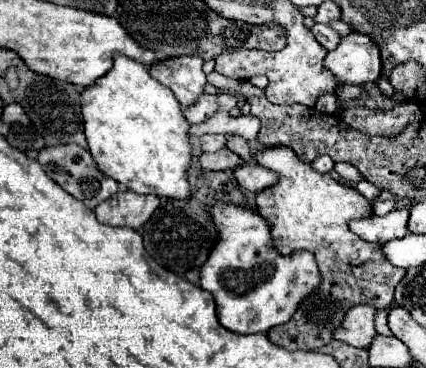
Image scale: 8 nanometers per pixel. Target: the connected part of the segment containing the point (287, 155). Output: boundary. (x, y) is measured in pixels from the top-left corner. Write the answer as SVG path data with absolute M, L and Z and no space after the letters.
M271 147L271 149L259 151L257 153L257 163L279 175L279 183L273 189L257 193L257 211L271 225L273 245L275 245L277 253L281 253L281 255L291 255L295 251L311 251L315 255L319 253L319 257L315 257L315 261L317 261L319 273L321 273L319 289L313 291L311 297L303 299L303 303L299 305L295 315L287 323L273 327L267 333L267 337L273 343L277 343L285 349L311 351L311 349L319 349L319 347L333 341L333 331L343 323L345 313L351 307L355 307L359 303L367 303L367 305L377 305L379 309L389 309L391 303L393 303L393 291L399 285L399 281L403 279L405 269L399 269L399 267L391 265L387 261L387 257L383 255L381 245L367 243L367 241L355 237L355 233L351 233L351 229L349 229L349 221L365 219L365 217L373 215L371 201L361 197L353 187L341 185L335 179L331 179L329 175L317 173L315 169L311 169L311 165L299 161L295 157L295 153L287 147Z

